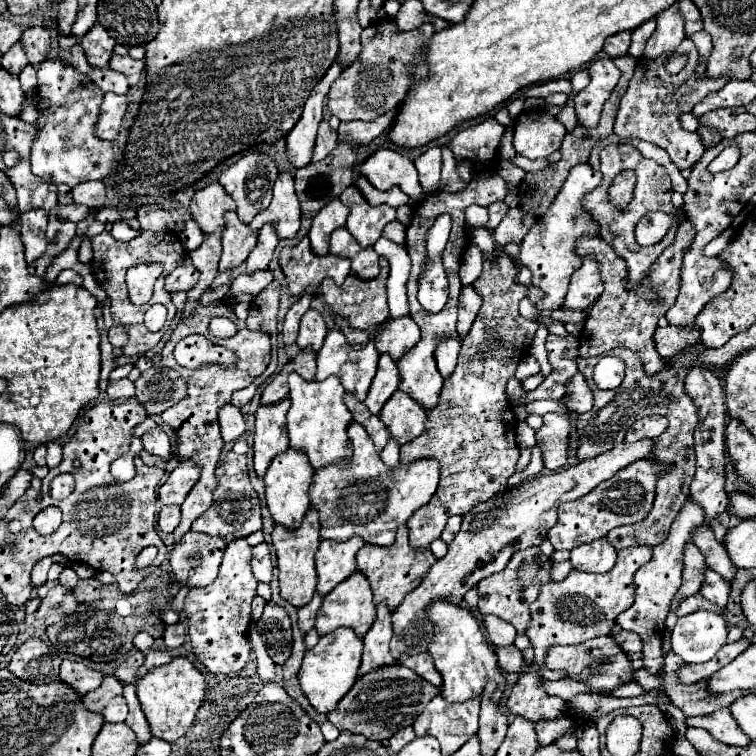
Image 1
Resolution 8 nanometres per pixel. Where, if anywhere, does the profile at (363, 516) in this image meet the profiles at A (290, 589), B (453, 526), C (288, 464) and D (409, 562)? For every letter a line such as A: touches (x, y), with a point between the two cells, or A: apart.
A: touches (319, 520)
B: apart
C: touches (309, 488)
D: touches (389, 544)

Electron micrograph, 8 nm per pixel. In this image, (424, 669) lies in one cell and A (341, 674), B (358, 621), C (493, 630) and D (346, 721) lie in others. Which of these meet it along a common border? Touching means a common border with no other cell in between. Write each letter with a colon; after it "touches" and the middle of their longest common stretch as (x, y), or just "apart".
A: apart
B: apart
C: apart
D: touches (418, 674)

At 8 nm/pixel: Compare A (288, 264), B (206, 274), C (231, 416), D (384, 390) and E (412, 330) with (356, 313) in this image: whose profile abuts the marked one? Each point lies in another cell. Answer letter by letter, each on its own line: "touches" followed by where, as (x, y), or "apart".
A: touches (335, 280)
B: apart
C: apart
D: apart
E: touches (379, 324)

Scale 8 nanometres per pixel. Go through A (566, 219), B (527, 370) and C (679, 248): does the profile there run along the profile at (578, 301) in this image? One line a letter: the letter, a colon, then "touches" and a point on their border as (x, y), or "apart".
A: touches (570, 281)
B: apart
C: touches (600, 276)

